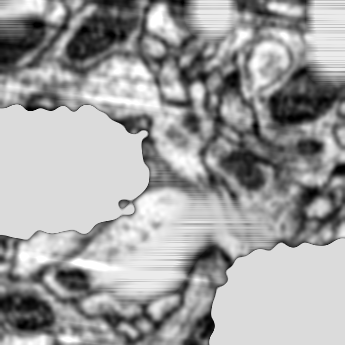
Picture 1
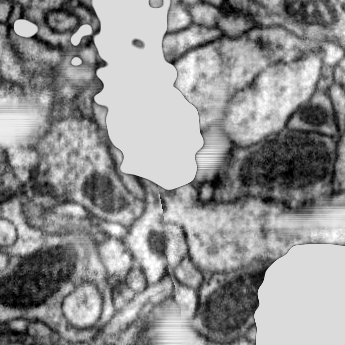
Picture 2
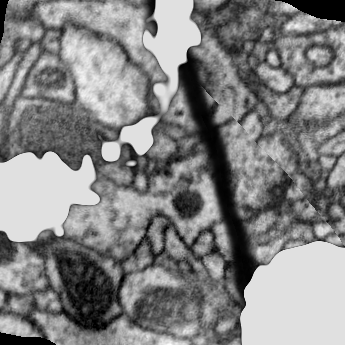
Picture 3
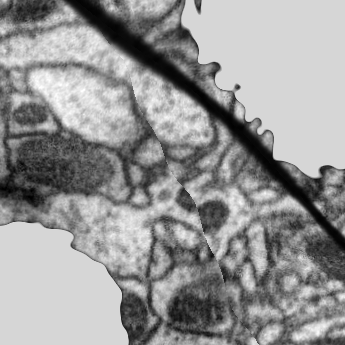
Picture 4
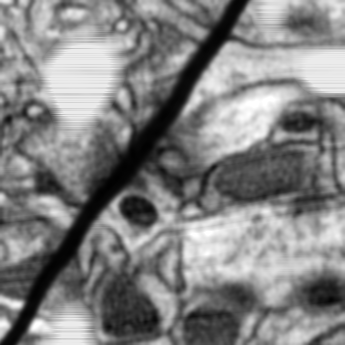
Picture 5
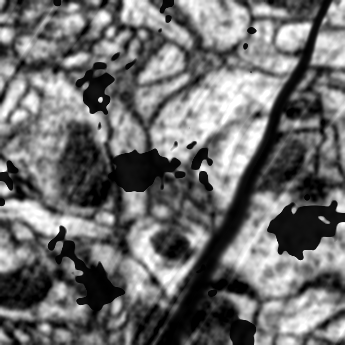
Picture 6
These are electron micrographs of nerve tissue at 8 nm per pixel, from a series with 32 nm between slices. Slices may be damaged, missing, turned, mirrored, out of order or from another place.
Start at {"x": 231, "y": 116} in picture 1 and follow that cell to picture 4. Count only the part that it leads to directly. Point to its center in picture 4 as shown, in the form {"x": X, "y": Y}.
{"x": 256, "y": 238}

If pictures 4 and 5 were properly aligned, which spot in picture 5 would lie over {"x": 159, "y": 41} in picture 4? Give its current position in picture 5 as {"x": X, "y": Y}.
{"x": 197, "y": 24}

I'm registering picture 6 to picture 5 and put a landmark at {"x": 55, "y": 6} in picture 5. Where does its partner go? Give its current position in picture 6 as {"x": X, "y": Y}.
{"x": 42, "y": 16}

